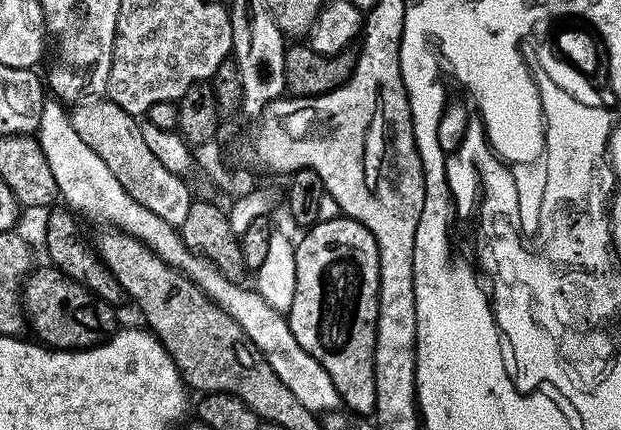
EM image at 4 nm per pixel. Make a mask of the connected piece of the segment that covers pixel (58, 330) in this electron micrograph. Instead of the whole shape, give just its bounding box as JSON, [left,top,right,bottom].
[22,266,117,350]

